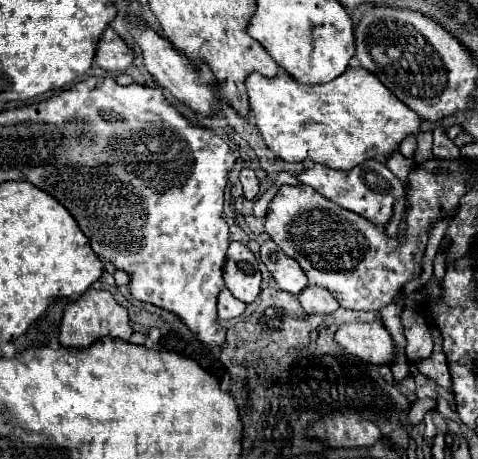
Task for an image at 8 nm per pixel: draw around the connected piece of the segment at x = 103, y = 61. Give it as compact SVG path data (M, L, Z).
M106 29L98 41L94 63L106 71L126 71L132 65L132 49L120 39L114 29Z

